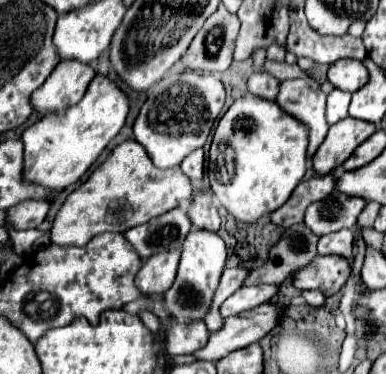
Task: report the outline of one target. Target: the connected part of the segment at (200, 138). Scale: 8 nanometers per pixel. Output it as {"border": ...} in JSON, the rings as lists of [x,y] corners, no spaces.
{"border":[[[169,71],[163,81],[149,89],[135,123],[135,139],[145,147],[147,155],[159,169],[179,165],[185,155],[205,145],[215,119],[225,105],[225,87],[215,75],[201,73],[173,73]]]}

